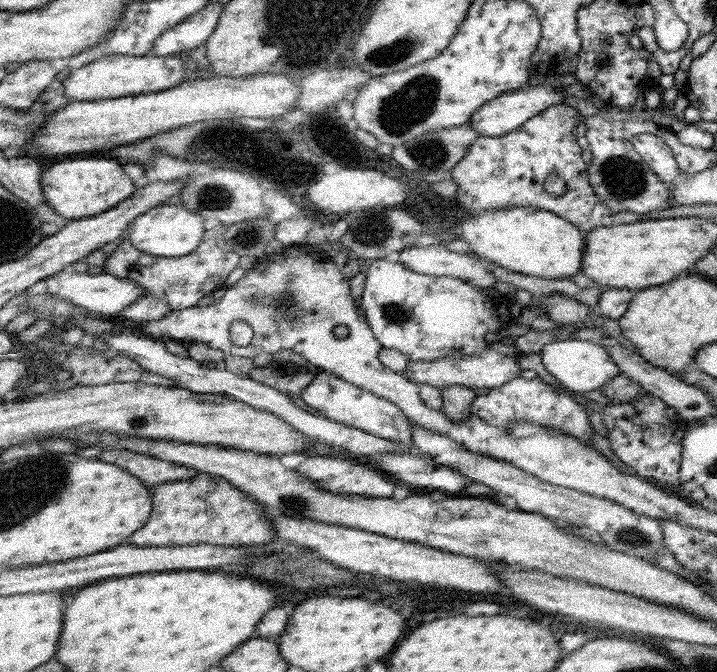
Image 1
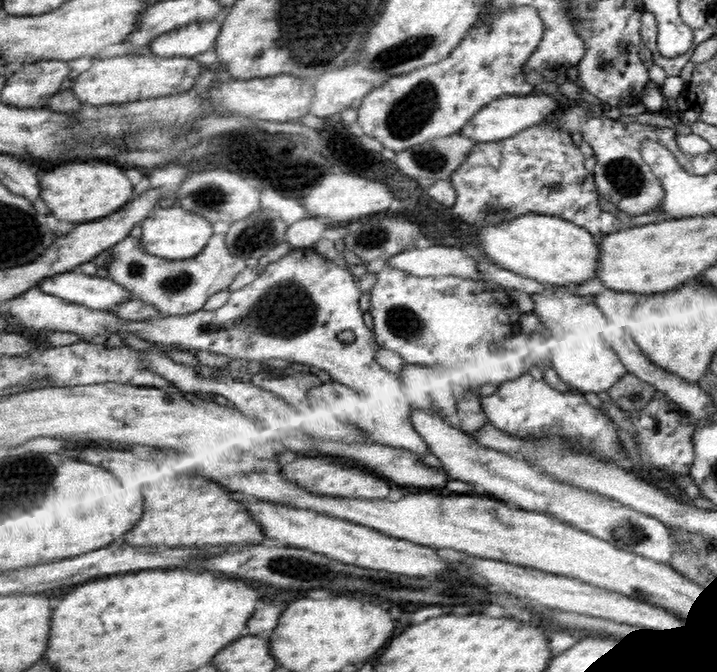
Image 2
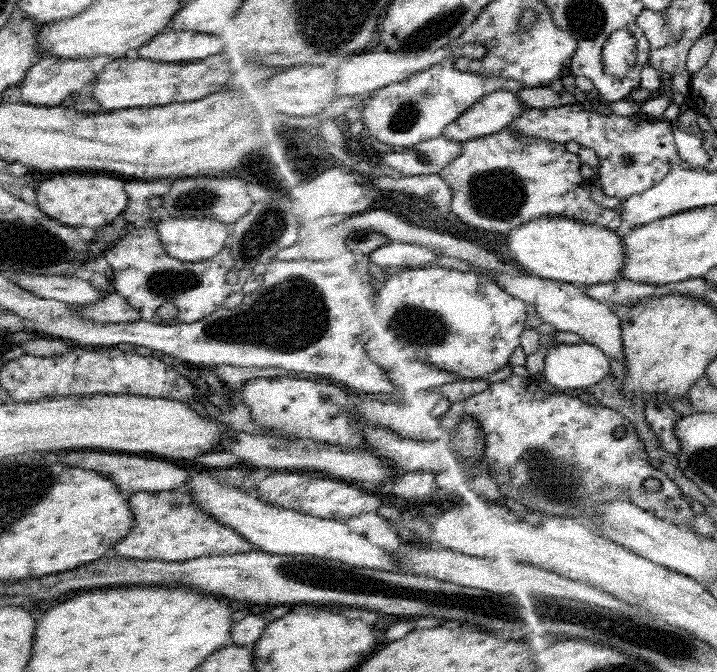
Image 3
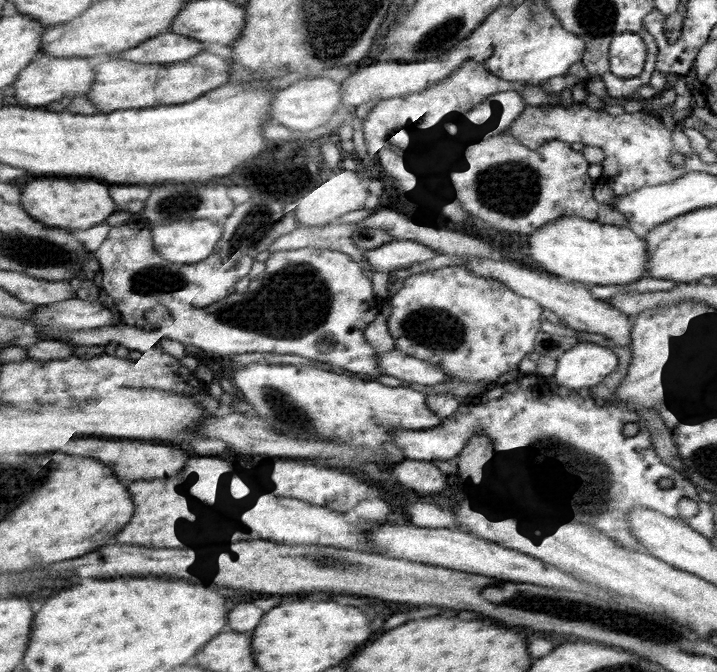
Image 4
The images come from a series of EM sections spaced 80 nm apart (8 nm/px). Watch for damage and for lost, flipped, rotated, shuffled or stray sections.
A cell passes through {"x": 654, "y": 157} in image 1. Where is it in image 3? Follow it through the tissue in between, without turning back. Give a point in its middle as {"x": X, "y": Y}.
{"x": 682, "y": 190}

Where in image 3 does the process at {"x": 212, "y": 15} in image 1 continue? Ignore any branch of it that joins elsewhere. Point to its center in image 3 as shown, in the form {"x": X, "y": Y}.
{"x": 175, "y": 47}

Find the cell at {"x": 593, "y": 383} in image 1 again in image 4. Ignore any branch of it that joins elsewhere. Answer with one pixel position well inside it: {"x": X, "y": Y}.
{"x": 583, "y": 366}

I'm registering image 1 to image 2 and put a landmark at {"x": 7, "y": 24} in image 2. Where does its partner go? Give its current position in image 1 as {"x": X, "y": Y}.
{"x": 3, "y": 21}

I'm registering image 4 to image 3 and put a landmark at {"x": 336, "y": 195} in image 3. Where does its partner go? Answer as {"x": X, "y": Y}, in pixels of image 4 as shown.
{"x": 347, "y": 193}

